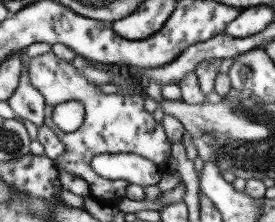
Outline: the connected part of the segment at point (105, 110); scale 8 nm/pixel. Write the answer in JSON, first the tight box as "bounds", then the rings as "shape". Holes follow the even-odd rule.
{"bounds":[27,52,170,204],"shape":[[[45,52],[39,56],[29,57],[27,64],[28,84],[39,92],[44,105],[44,119],[42,124],[51,129],[57,139],[63,143],[63,154],[53,161],[53,165],[60,173],[81,177],[88,184],[89,194],[104,203],[114,204],[124,197],[127,181],[103,180],[95,175],[90,168],[93,156],[104,153],[137,154],[151,163],[162,167],[170,156],[170,143],[159,121],[151,117],[151,113],[144,111],[142,96],[118,96],[117,94],[103,94],[100,87],[87,82],[77,68],[71,66],[67,60],[61,60],[53,52]],[[64,101],[78,101],[85,110],[81,126],[73,132],[63,132],[51,122],[52,110]]]}

